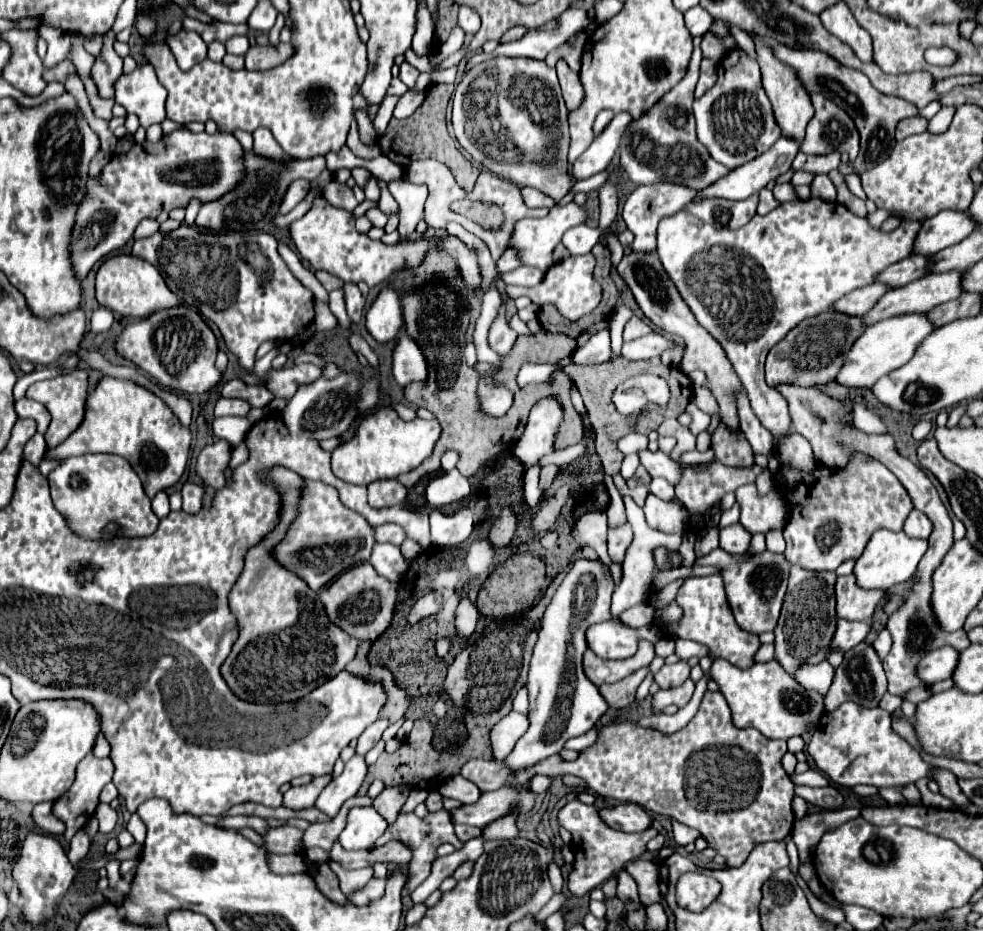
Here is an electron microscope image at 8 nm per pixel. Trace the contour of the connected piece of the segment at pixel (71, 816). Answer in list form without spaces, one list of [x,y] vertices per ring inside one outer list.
[[[91,753],[79,763],[73,787],[65,795],[61,795],[53,807],[53,813],[67,825],[67,841],[71,841],[71,837],[91,821],[99,803],[99,793],[111,781],[111,777],[111,759],[97,759]]]

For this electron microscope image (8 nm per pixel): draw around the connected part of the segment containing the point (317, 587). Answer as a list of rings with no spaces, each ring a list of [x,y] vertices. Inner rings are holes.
[[[305,481],[305,493],[303,493],[303,499],[301,499],[301,505],[299,505],[299,515],[293,521],[293,525],[291,525],[287,537],[283,539],[283,543],[277,545],[275,559],[279,563],[283,563],[287,569],[291,569],[293,573],[297,573],[299,577],[303,577],[313,591],[321,591],[329,581],[333,581],[337,575],[341,575],[343,571],[353,567],[353,563],[367,561],[371,557],[373,545],[375,545],[373,527],[359,513],[341,505],[339,495],[331,485],[325,485],[325,483],[319,483],[319,481]]]

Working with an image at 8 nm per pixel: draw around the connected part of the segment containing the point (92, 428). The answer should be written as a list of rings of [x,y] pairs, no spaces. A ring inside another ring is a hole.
[[[103,377],[101,383],[97,385],[95,391],[89,393],[87,399],[87,415],[85,421],[81,423],[81,427],[71,433],[61,445],[57,445],[55,449],[47,451],[47,457],[73,457],[73,455],[87,455],[87,453],[111,453],[111,455],[119,455],[123,459],[127,459],[131,463],[131,467],[135,469],[135,473],[139,475],[139,479],[143,481],[145,493],[149,497],[155,497],[155,493],[175,485],[185,467],[187,467],[187,457],[189,457],[189,447],[191,447],[191,431],[189,427],[183,427],[179,423],[179,419],[171,413],[171,409],[151,391],[131,383],[131,381],[121,381],[115,377]]]

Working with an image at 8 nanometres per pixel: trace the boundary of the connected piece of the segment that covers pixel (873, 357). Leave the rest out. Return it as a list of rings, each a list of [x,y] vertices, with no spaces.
[[[905,313],[905,315],[877,321],[875,325],[869,325],[867,331],[863,333],[863,337],[859,337],[855,341],[855,345],[851,347],[851,351],[845,355],[843,369],[839,371],[835,381],[839,385],[847,385],[847,387],[875,385],[875,381],[879,381],[883,375],[905,365],[915,355],[915,349],[923,343],[923,339],[927,335],[931,335],[933,329],[935,329],[935,325],[929,321],[927,313]]]

